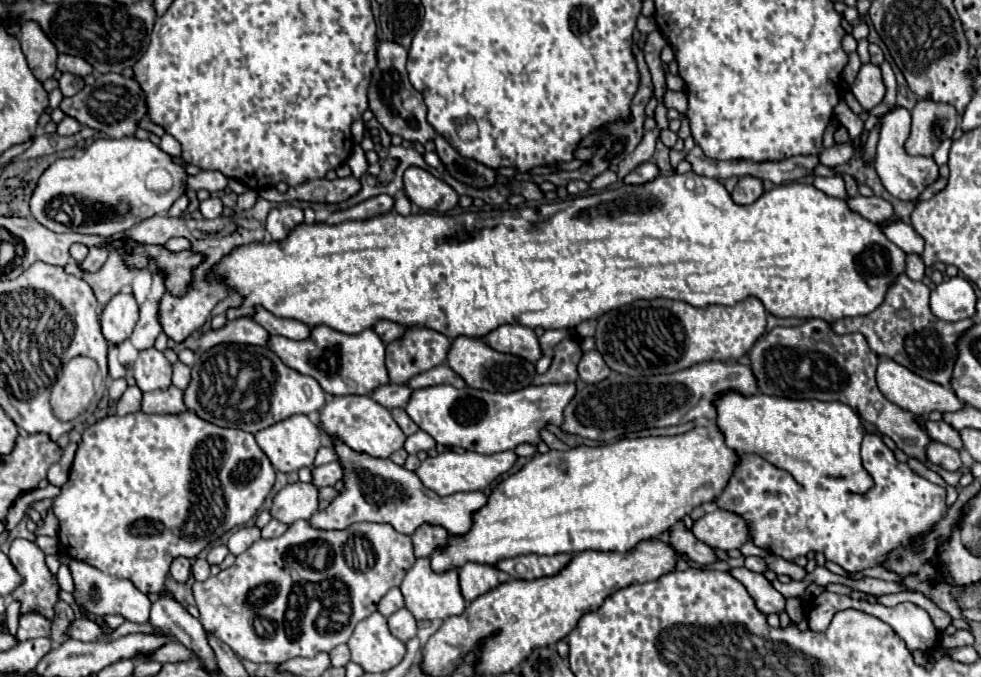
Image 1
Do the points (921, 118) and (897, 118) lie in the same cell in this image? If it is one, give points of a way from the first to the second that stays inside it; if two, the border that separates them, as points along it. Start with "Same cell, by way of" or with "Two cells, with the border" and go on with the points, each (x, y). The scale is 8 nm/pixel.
Two cells, with the border (911, 112), (911, 133), (910, 136), (907, 138), (904, 147), (906, 148), (906, 151), (913, 156), (932, 156)

